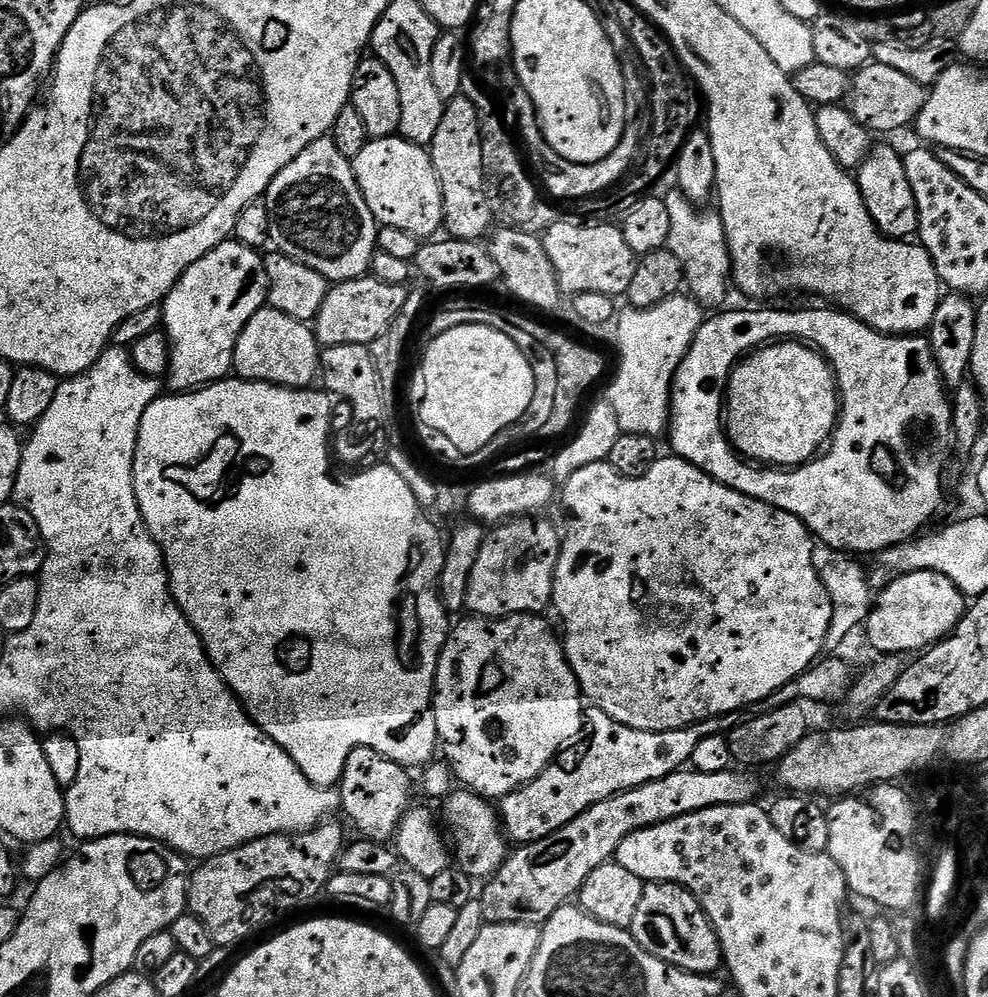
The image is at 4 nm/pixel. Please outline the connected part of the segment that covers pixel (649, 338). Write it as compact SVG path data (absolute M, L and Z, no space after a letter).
M677 294L666 298L666 302L658 302L658 306L649 308L625 307L619 313L620 324L620 369L608 388L606 402L618 418L619 428L623 433L646 434L647 436L661 437L668 426L671 412L672 383L676 377L678 366L690 350L698 330L706 319L705 309L701 308L697 300L688 294Z

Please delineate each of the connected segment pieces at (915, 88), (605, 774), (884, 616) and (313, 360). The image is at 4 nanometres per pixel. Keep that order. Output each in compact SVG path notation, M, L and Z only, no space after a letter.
M873 63L865 67L851 81L850 95L847 97L846 104L855 120L863 128L867 128L869 133L896 132L899 128L906 127L907 124L909 127L915 121L920 108L924 105L925 95L925 85L915 84L900 70L894 70L894 66Z
M589 707L584 714L584 730L571 746L564 749L551 764L538 774L529 784L524 784L517 792L512 792L499 801L498 811L509 841L517 845L533 844L558 830L562 830L574 818L578 818L590 806L602 802L606 798L616 796L631 788L642 786L646 782L654 782L658 778L666 778L666 774L681 771L691 761L698 742L707 736L727 734L738 723L735 715L714 716L710 720L701 720L699 724L687 724L685 728L674 730L638 730L610 718L601 708Z
M930 570L906 572L897 575L884 588L884 593L875 597L872 610L866 621L868 640L876 654L896 658L899 652L919 654L943 640L958 626L966 611L966 597L946 574Z
M265 306L246 322L242 334L236 343L232 366L235 375L241 380L254 380L261 384L280 384L283 388L312 388L317 383L320 371L322 345L316 338L315 331L305 321L295 320L278 309Z

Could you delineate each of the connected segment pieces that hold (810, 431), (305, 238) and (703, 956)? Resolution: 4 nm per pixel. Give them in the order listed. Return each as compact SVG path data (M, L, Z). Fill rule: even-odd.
M777 340L748 353L737 363L728 380L728 439L748 460L748 468L756 468L756 472L784 472L784 476L792 476L792 472L804 472L804 468L820 464L820 460L828 460L832 448L836 448L840 424L844 424L844 380L840 380L840 368L836 368L836 360L828 356L828 348L818 348L804 340Z
M321 138L310 142L310 146L306 146L306 150L302 150L302 154L298 154L298 158L294 158L294 162L290 162L282 169L282 171L274 178L274 182L270 182L266 193L266 203L268 212L272 215L272 239L273 245L277 244L279 251L285 256L289 256L291 260L302 262L306 266L310 266L310 270L318 270L318 274L322 274L330 282L339 282L342 280L359 280L361 276L369 275L372 266L372 257L378 251L378 225L374 214L370 210L370 206L366 206L366 198L362 194L362 190L356 181L356 175L352 169L352 161L338 151L338 146L334 146L331 138Z
M649 883L642 894L642 902L638 902L630 931L647 952L654 954L654 958L662 958L662 962L673 964L683 972L706 976L721 971L724 955L716 927L709 922L699 902L679 884Z

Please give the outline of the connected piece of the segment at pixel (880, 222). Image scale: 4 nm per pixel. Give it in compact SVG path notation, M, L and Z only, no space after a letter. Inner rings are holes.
M879 144L869 151L868 157L860 164L855 181L866 202L866 210L870 218L874 218L881 234L890 240L908 240L917 235L920 227L914 190L910 190L910 178L906 178L901 149Z

